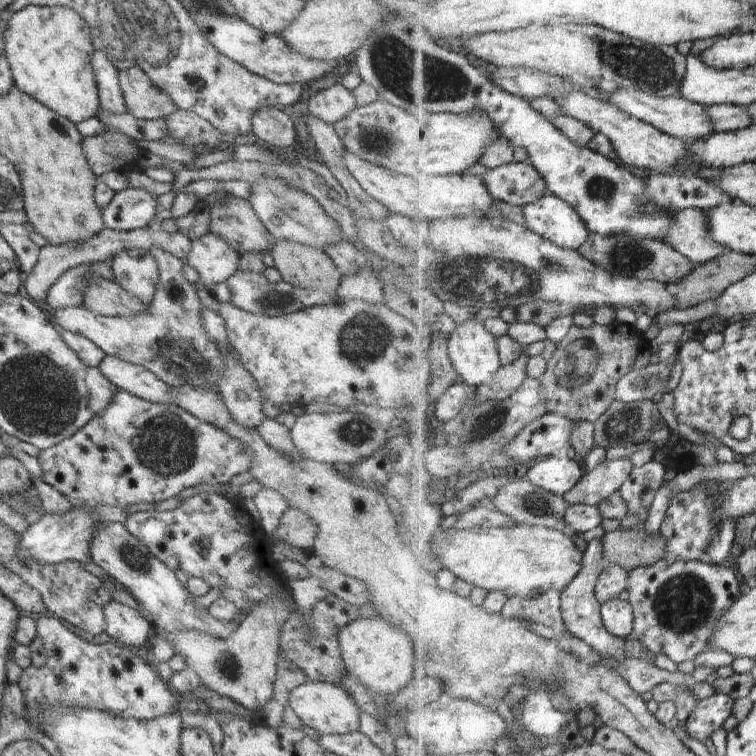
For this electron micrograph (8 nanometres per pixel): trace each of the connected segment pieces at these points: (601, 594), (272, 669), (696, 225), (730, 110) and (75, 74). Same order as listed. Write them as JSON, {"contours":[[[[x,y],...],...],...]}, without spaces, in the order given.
{"contours":[[[[608,562],[596,584],[596,598],[600,600],[600,604],[618,599],[624,590],[628,590],[630,577],[631,570]]],[[[272,596],[241,618],[238,628],[228,638],[216,638],[202,630],[166,632],[165,629],[158,630],[157,638],[164,638],[174,648],[174,654],[184,658],[186,668],[190,668],[200,678],[201,685],[240,704],[247,711],[256,712],[273,698],[280,628],[284,620],[288,620],[290,610],[292,608],[288,600]]],[[[697,208],[676,214],[666,242],[697,265],[710,263],[730,252],[725,244],[713,237],[708,212]]],[[[714,105],[708,108],[708,112],[718,133],[731,133],[754,124],[753,117],[744,105]]],[[[26,6],[11,16],[3,37],[4,58],[18,90],[74,125],[98,117],[101,107],[91,64],[95,49],[90,30],[76,12],[64,6]]]]}

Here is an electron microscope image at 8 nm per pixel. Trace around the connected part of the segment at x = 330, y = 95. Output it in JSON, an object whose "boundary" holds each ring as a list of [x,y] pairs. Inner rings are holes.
{"boundary":[[[341,84],[314,94],[308,104],[311,115],[332,126],[356,108],[355,97]]]}

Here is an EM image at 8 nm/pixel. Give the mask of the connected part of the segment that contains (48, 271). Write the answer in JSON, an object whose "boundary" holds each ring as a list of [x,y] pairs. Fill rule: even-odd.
{"boundary":[[[147,227],[134,230],[132,232],[114,232],[105,228],[94,238],[88,238],[78,244],[68,243],[64,246],[44,246],[40,248],[38,254],[38,263],[34,270],[23,276],[23,294],[32,299],[36,304],[42,305],[48,295],[48,290],[58,281],[58,278],[70,268],[81,266],[82,264],[110,261],[118,252],[122,250],[132,250],[142,248],[150,251],[152,248],[160,248],[164,252],[170,252],[175,258],[186,262],[186,258],[191,250],[191,241],[181,233],[169,234],[159,227]]]}

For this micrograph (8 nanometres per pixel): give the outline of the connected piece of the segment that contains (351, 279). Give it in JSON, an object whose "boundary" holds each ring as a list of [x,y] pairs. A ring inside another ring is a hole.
{"boundary":[[[362,268],[358,272],[350,272],[343,276],[336,294],[340,298],[360,298],[376,304],[384,301],[382,288],[382,284],[375,274]]]}

